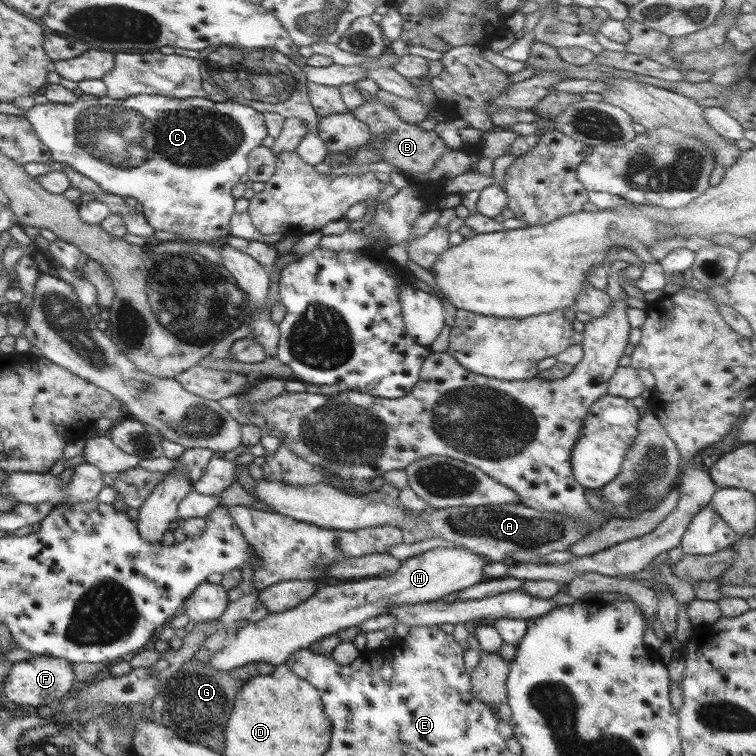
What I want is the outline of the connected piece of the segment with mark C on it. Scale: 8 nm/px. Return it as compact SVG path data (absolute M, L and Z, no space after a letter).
M137 94L117 100L87 95L73 104L38 99L32 108L24 110L22 118L50 151L51 163L63 163L109 194L135 198L142 205L141 213L153 231L172 232L179 235L177 241L186 243L210 243L228 236L235 202L230 190L239 183L241 175L246 174L246 155L260 146L267 135L263 114L253 108L199 97L183 100Z

